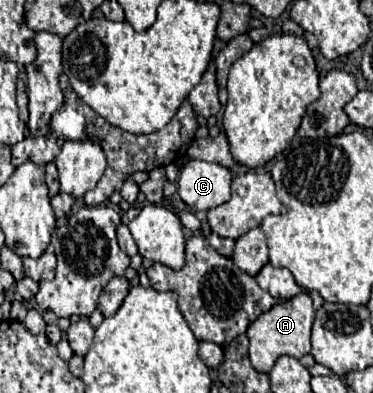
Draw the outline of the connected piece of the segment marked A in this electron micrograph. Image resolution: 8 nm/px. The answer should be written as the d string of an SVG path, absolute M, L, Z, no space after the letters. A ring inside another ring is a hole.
M306 293L292 297L282 305L274 305L270 311L262 313L246 331L250 339L250 361L256 371L270 373L276 359L282 355L290 355L300 359L302 355L310 353L310 327L314 321L312 299Z

